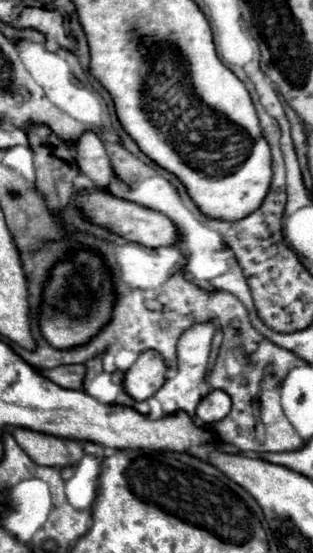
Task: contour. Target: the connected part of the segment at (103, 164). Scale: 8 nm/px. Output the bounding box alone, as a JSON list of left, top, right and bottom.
[76,131,114,189]

